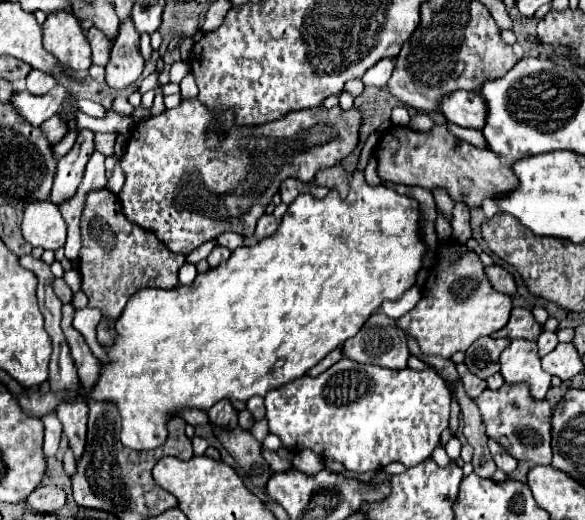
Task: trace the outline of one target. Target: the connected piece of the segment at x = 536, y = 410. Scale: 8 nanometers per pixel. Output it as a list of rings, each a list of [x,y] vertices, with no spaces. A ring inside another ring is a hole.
[[[503,384],[499,390],[483,390],[475,398],[475,404],[481,412],[487,436],[497,440],[513,458],[529,460],[533,464],[551,462],[551,406],[547,400],[533,400],[525,384]]]

